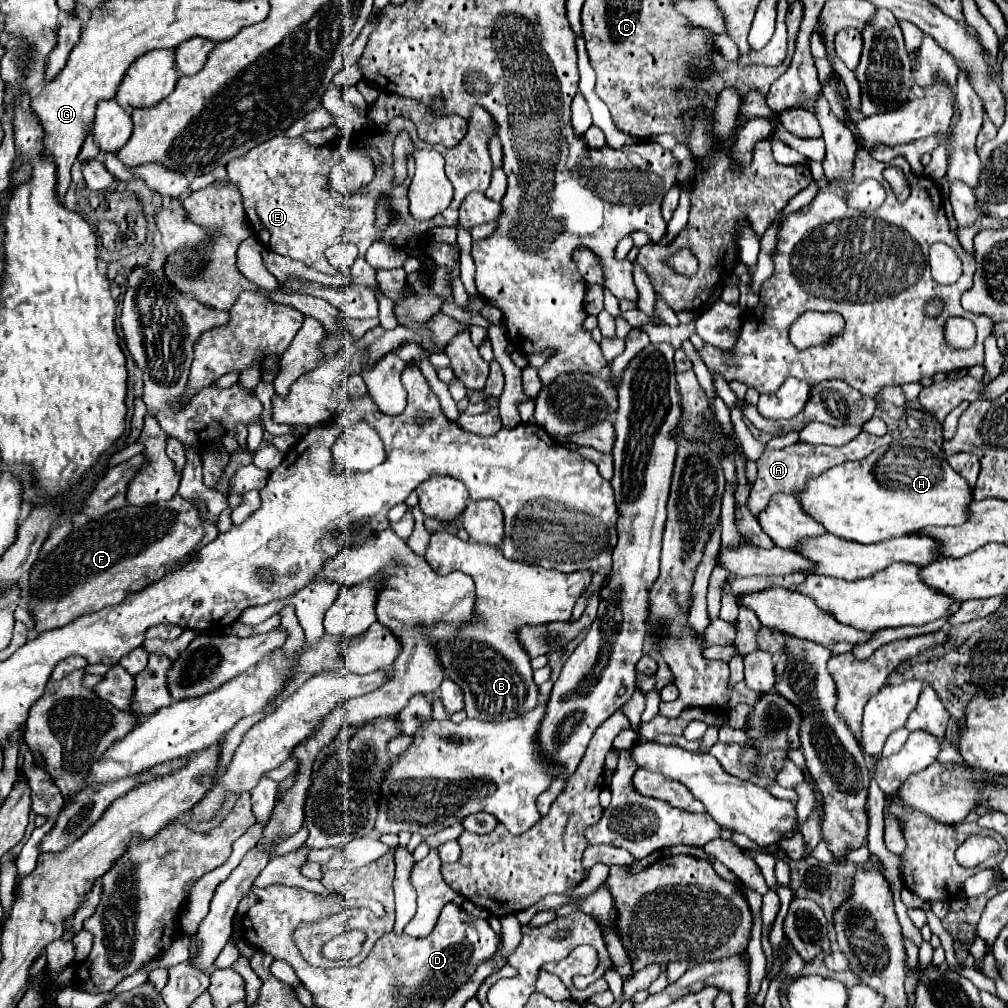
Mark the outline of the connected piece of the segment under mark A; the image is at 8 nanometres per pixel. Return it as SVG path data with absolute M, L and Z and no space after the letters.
M860 432L854 440L850 440L848 444L834 448L834 446L816 446L816 444L804 444L804 442L796 442L790 444L782 450L766 450L758 460L758 478L750 488L750 496L746 500L746 508L750 510L752 516L756 516L756 512L762 512L768 506L768 500L772 494L776 492L792 492L796 496L800 496L800 492L806 488L806 482L810 476L820 476L822 472L826 472L828 468L834 468L836 464L842 464L846 460L862 460L864 456L868 456L872 450L890 444L890 436L870 436L866 432Z

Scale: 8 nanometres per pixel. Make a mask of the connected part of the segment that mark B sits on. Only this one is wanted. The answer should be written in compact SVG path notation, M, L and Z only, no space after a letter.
M450 532L434 534L424 558L436 574L444 576L462 570L476 582L476 614L480 622L466 624L462 632L446 624L432 628L432 642L440 650L446 674L456 680L464 692L468 718L500 720L502 716L514 718L532 710L538 704L538 688L532 680L530 658L516 640L516 628L524 624L570 620L578 596L592 580L592 572L580 570L564 574L544 570L536 564L514 562L504 558L496 546L464 542Z

